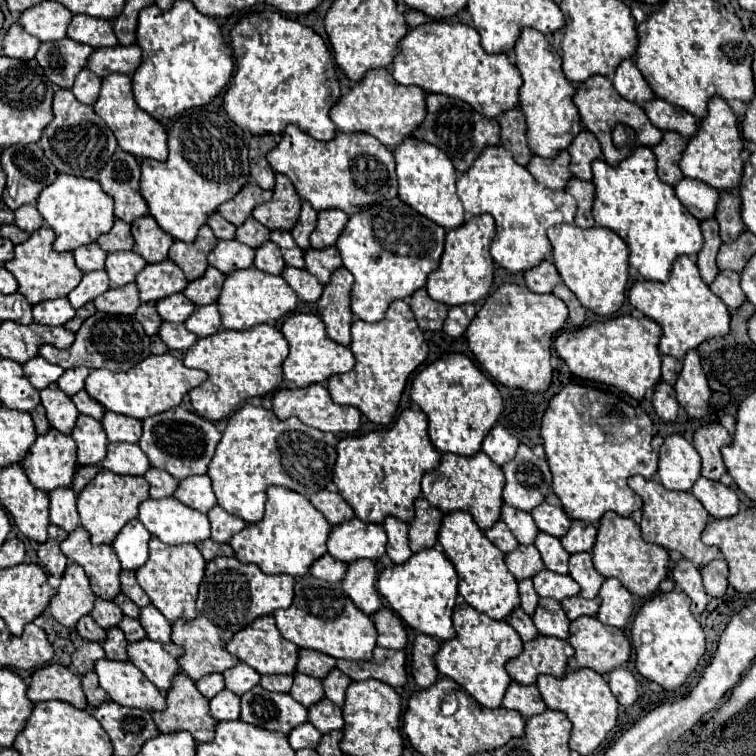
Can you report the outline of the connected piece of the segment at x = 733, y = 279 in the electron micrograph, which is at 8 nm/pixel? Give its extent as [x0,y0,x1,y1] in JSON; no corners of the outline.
[710,269,746,309]

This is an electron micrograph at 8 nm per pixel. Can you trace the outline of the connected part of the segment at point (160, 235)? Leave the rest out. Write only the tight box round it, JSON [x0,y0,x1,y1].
[130,215,172,263]

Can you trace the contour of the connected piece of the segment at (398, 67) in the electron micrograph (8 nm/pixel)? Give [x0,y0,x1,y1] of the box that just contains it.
[388,21,522,117]

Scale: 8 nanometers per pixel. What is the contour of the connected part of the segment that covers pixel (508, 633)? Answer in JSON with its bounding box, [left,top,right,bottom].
[434,603,522,709]

